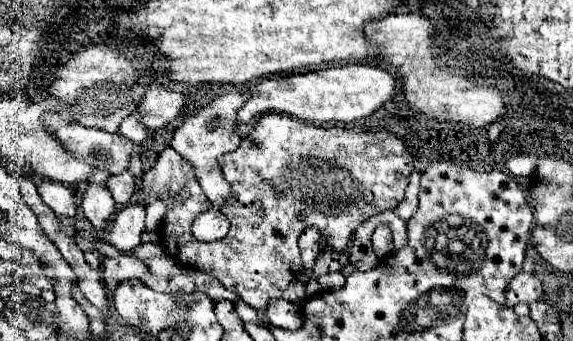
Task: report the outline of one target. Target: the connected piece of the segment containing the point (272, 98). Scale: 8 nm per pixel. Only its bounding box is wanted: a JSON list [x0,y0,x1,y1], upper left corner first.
[237,64,399,124]

